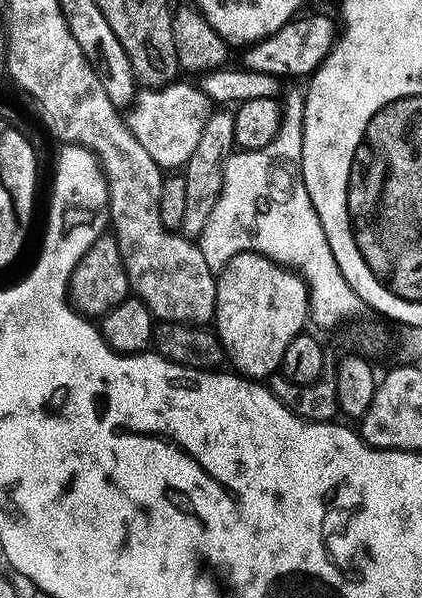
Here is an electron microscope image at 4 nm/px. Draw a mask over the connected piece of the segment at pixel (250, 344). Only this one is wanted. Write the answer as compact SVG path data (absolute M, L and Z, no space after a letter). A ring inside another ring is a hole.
M240 249L219 269L214 270L211 290L211 316L215 321L213 332L220 349L227 354L230 364L243 373L267 373L276 368L282 351L295 337L302 337L313 320L312 286L298 266L269 253L257 253L253 249Z

